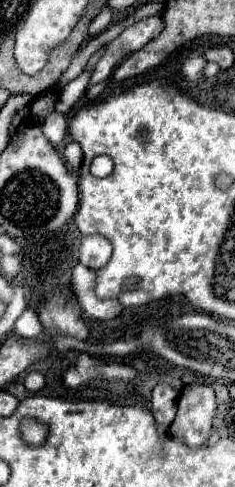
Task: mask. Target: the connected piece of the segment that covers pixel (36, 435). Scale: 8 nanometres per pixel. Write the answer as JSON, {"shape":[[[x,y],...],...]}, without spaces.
{"shape":[[[22,420],[22,438],[26,444],[42,444],[46,438],[46,426],[42,426],[40,422],[32,422],[32,420]]]}

